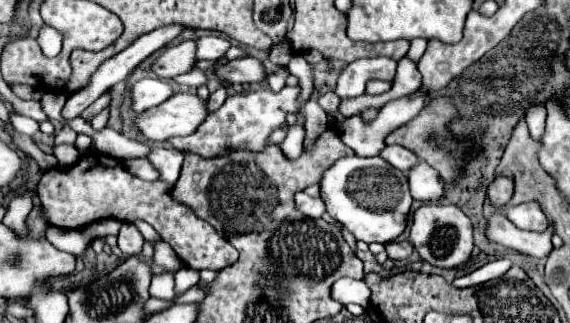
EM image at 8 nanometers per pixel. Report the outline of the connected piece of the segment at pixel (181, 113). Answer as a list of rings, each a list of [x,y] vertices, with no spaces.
[[[172,94],[162,106],[154,106],[142,114],[136,114],[134,128],[152,142],[166,142],[174,136],[192,134],[200,122],[208,116],[206,102],[194,94]]]

